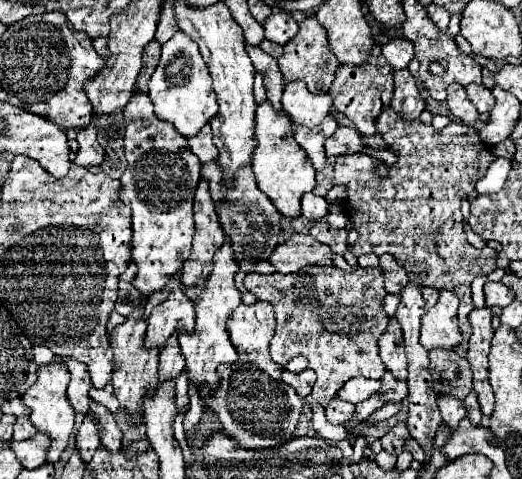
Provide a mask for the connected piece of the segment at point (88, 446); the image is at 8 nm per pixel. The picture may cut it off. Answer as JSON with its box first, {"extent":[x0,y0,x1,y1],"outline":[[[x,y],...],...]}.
{"extent":[76,415,100,463],"outline":[[[86,415],[78,433],[76,433],[76,447],[80,449],[80,455],[84,457],[84,461],[88,463],[94,455],[94,451],[100,445],[100,437],[98,437],[98,429],[96,429],[96,421],[92,415]]]}

